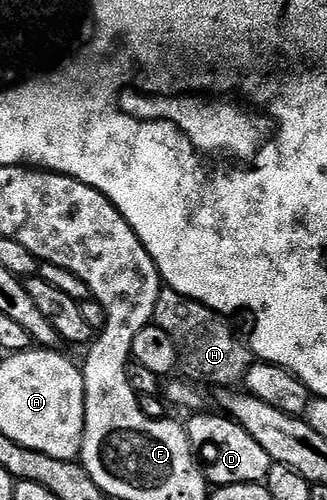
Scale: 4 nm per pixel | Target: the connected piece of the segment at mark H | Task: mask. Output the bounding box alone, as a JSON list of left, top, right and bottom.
[154,287,254,387]

